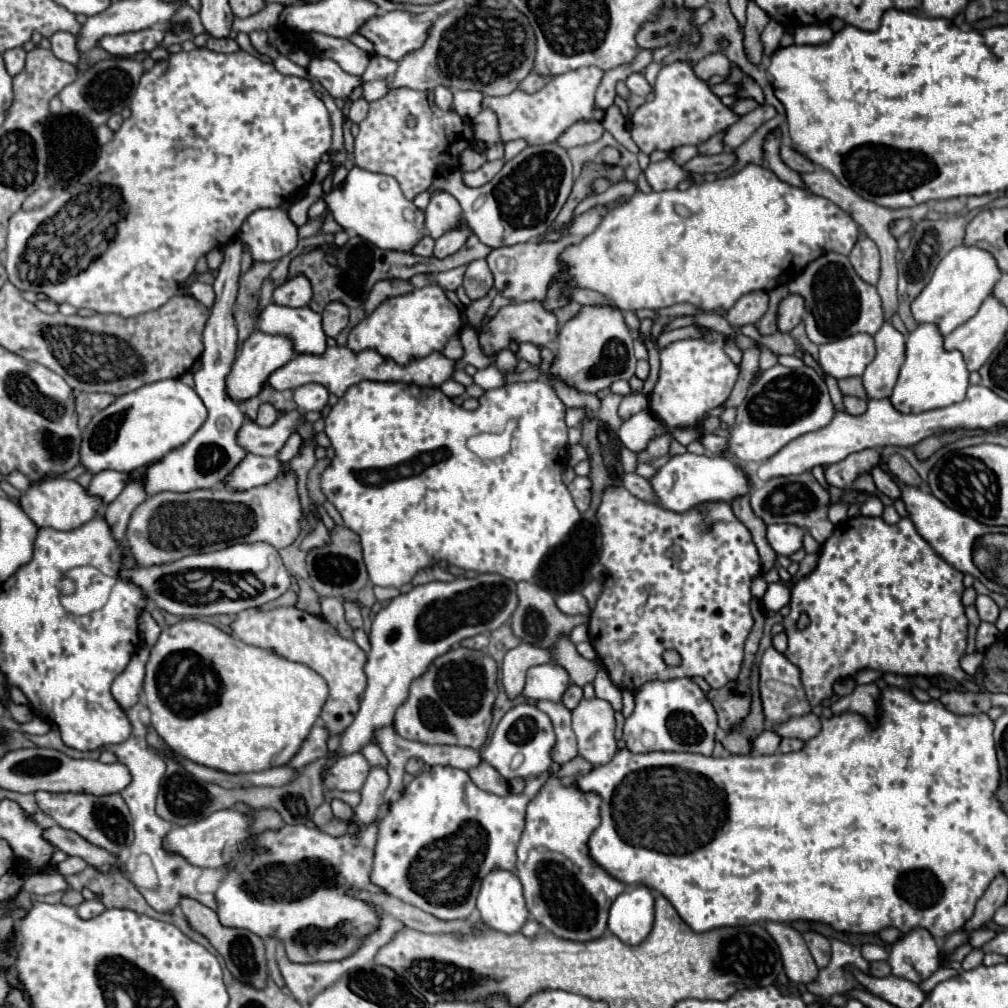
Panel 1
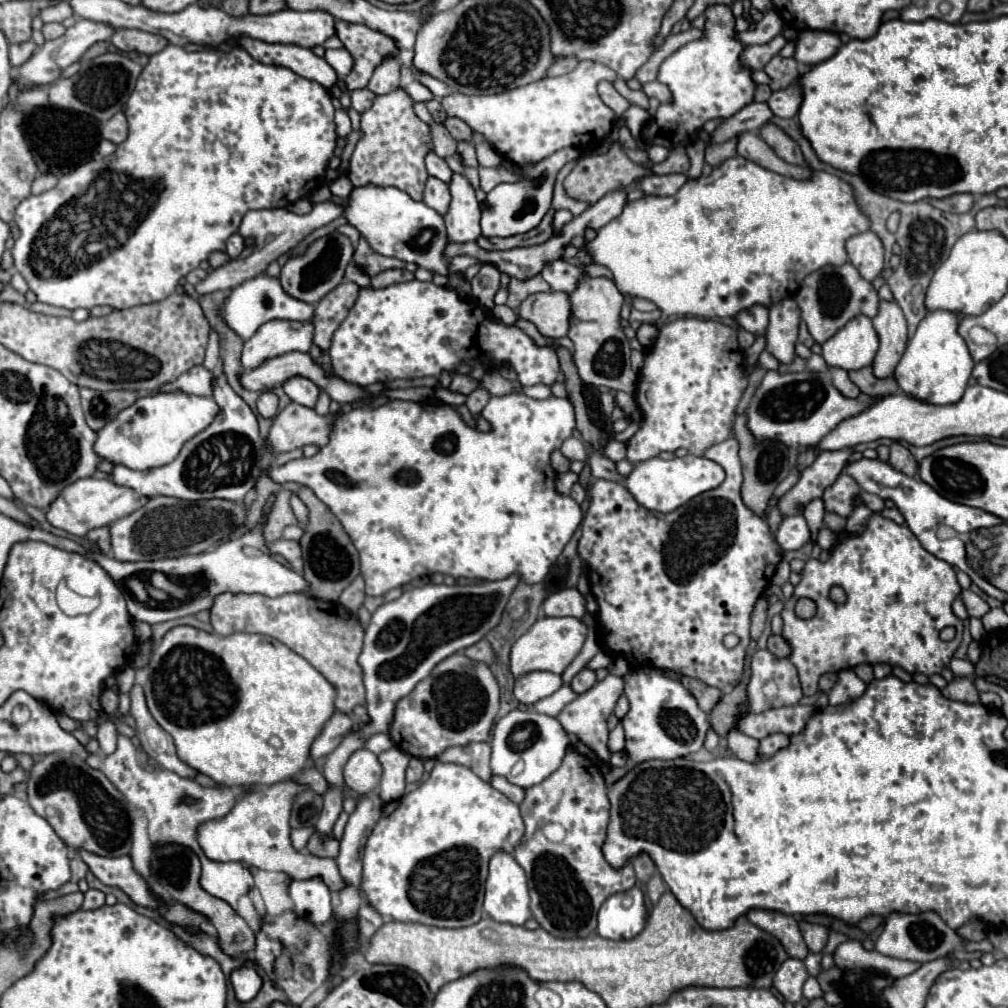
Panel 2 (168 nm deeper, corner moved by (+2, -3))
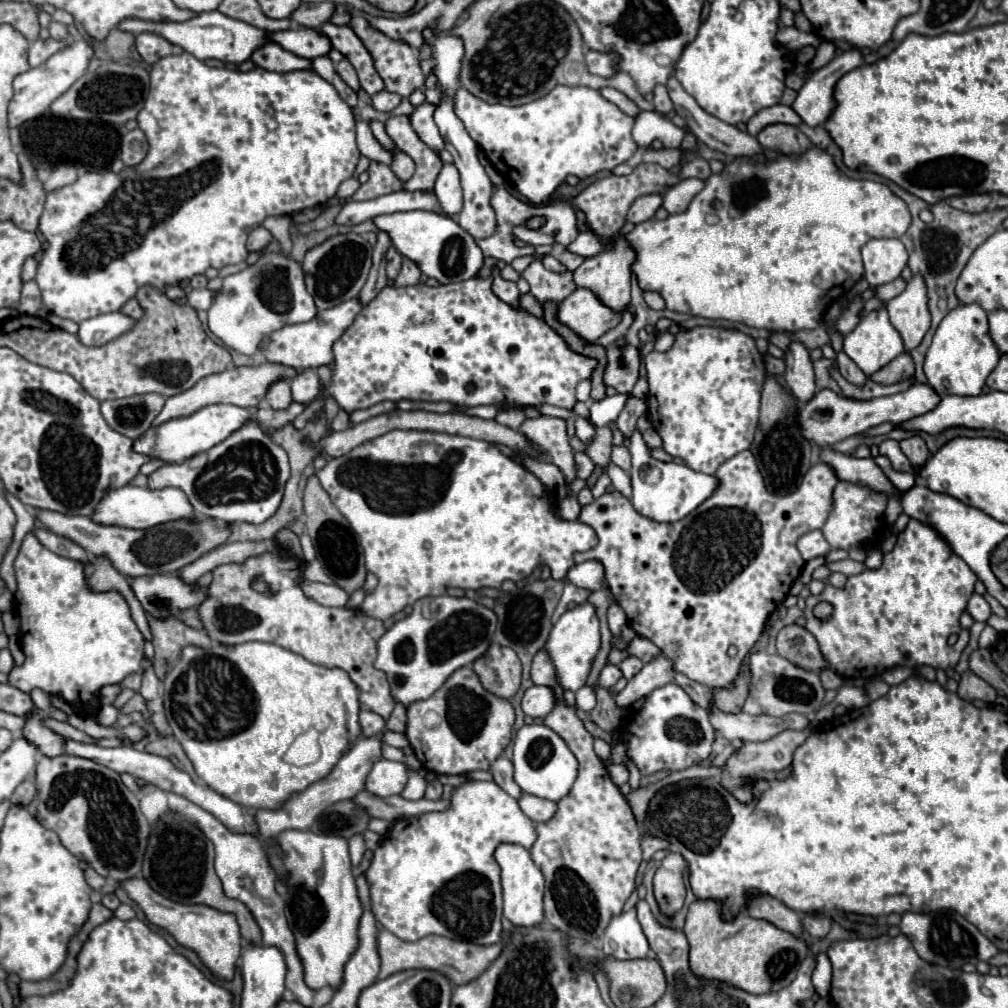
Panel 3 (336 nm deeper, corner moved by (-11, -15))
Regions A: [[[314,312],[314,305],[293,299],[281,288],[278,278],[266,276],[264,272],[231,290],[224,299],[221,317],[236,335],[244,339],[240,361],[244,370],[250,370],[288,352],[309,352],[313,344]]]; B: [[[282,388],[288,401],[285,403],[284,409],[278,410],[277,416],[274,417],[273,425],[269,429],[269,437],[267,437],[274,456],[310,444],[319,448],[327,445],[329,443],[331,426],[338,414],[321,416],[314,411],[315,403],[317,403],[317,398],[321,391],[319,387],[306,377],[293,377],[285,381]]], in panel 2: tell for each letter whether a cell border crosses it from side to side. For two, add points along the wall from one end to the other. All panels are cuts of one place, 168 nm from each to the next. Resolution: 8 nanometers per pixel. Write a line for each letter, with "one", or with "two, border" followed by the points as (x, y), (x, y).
A: two, border (311, 322), (300, 322), (283, 318), (271, 319), (265, 322), (248, 339), (244, 340)
B: two, border (288, 401), (303, 404), (313, 409)

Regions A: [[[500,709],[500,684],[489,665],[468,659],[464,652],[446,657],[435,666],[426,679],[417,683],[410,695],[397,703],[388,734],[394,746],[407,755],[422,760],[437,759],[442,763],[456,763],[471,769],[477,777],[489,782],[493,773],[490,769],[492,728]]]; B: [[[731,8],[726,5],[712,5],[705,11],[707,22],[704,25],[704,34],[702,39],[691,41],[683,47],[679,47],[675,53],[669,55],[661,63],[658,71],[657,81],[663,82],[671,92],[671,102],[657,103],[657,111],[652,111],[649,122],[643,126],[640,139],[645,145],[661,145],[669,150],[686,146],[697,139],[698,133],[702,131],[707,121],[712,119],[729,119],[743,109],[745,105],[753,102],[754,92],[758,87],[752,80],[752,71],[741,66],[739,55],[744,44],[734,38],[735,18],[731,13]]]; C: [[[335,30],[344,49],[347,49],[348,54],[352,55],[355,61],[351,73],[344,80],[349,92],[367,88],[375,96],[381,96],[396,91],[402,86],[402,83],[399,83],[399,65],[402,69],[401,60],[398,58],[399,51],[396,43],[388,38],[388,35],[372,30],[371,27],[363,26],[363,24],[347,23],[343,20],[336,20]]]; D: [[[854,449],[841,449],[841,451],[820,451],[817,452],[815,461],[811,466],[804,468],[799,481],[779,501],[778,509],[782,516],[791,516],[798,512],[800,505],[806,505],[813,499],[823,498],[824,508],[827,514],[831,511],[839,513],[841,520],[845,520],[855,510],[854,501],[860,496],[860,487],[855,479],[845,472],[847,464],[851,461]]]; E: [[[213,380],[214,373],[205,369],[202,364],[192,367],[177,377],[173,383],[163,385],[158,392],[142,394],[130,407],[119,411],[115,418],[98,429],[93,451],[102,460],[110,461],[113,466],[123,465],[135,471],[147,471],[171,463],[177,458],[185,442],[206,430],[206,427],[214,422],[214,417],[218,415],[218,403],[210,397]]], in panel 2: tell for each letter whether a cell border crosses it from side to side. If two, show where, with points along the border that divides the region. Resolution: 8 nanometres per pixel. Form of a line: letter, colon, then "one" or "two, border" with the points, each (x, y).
A: two, border (488, 741), (474, 741), (457, 746), (449, 746), (436, 758)
B: one
C: two, border (397, 58), (389, 57), (385, 59), (371, 74), (366, 87)
D: two, border (844, 472), (823, 492), (823, 497)
E: two, border (160, 390), (182, 390), (191, 394), (209, 397)

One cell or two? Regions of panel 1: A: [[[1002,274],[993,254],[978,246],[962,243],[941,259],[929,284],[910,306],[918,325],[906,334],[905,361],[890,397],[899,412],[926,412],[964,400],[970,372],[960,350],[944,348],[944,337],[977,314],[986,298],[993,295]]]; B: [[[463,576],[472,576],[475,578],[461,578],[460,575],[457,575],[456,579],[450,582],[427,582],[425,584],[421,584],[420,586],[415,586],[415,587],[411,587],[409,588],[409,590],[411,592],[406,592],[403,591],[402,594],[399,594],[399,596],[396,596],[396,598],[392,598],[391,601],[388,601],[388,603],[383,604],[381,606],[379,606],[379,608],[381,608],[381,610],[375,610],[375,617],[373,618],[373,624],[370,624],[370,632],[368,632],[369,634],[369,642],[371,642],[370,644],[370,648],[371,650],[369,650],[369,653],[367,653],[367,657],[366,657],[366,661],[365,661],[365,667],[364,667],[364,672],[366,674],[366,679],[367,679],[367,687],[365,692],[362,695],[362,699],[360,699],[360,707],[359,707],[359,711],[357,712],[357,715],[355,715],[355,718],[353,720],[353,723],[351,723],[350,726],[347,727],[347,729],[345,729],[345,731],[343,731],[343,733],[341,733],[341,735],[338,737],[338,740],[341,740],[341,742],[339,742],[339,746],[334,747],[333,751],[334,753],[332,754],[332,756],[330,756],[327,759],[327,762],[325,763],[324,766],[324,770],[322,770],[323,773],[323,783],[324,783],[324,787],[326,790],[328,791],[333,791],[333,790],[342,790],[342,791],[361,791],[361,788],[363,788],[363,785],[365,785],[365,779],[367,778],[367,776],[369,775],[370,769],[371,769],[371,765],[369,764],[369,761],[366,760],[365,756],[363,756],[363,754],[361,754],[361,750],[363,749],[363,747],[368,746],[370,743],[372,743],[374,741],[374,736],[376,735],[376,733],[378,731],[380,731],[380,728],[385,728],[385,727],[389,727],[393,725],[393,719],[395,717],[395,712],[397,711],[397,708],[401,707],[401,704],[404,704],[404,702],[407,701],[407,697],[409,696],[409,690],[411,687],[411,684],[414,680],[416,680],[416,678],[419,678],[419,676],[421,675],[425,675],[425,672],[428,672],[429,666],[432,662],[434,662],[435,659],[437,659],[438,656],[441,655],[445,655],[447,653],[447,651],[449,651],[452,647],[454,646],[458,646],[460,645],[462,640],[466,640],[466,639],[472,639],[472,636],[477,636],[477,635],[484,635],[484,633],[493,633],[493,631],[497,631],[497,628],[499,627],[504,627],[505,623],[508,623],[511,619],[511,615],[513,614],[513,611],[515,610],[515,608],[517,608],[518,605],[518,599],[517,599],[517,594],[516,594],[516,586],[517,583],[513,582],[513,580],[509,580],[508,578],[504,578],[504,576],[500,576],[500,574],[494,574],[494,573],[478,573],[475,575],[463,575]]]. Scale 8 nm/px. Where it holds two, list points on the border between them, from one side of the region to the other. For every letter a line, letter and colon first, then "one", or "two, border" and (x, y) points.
A: two, border (918, 323), (934, 323), (943, 337)
B: two, border (360, 753), (353, 752), (342, 755), (323, 774)

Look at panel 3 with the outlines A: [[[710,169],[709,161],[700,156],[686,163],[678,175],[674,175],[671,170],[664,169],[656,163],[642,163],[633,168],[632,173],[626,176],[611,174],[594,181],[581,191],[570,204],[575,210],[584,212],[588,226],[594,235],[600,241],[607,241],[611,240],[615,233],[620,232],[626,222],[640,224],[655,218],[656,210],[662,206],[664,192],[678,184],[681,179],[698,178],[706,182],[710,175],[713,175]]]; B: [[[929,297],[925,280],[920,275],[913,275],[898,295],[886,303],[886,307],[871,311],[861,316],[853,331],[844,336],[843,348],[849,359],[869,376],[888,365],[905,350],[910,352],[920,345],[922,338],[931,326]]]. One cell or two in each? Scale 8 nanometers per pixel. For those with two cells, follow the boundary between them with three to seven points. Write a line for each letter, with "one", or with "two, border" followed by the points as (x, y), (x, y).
A: two, border (662, 194), (660, 192), (651, 192), (639, 196), (628, 208), (625, 216), (626, 221)
B: two, border (886, 307), (889, 321), (899, 333), (905, 349)

